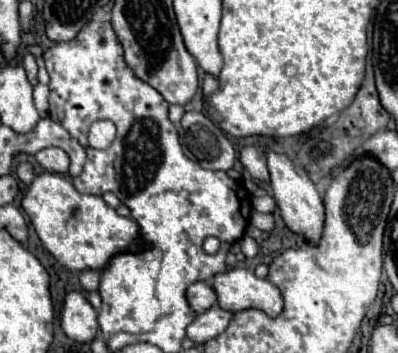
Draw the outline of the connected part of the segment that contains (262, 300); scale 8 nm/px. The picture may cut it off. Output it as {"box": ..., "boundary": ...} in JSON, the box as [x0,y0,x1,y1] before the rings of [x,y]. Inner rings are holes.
{"box":[214,268,284,318],"boundary":[[[232,268],[214,276],[214,290],[218,294],[218,304],[224,310],[240,312],[256,308],[266,312],[270,318],[276,318],[284,308],[280,290],[270,280],[258,278],[246,268]]]}

